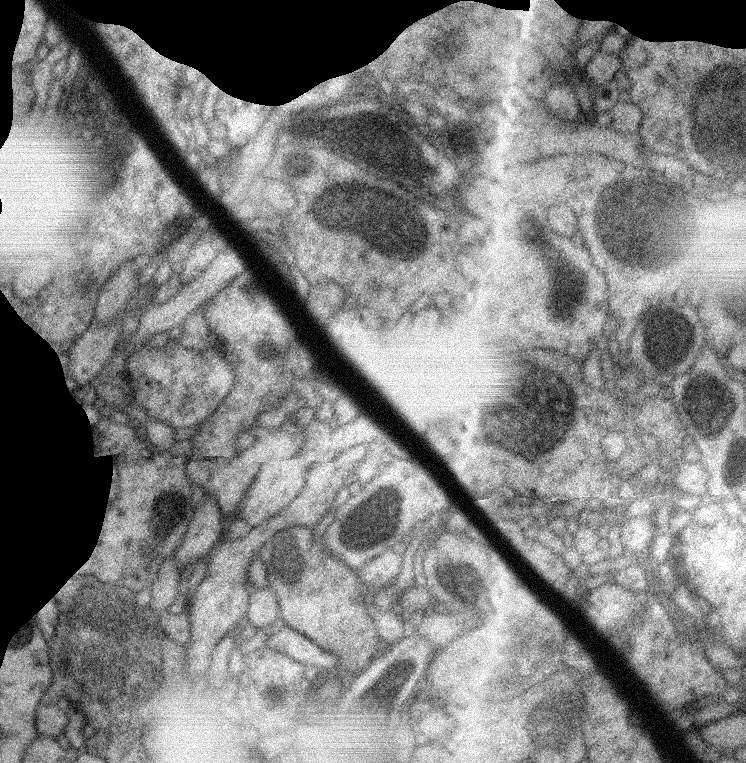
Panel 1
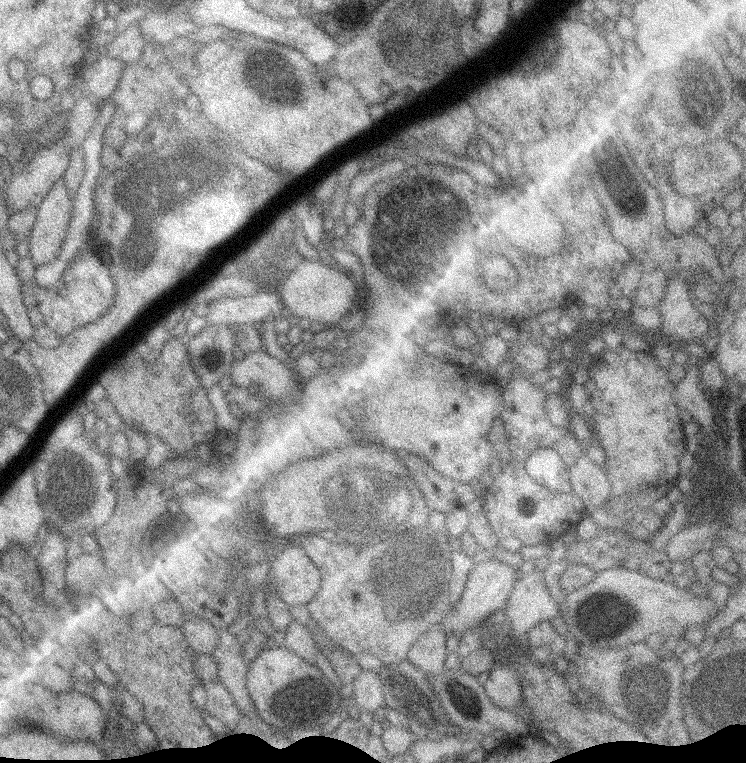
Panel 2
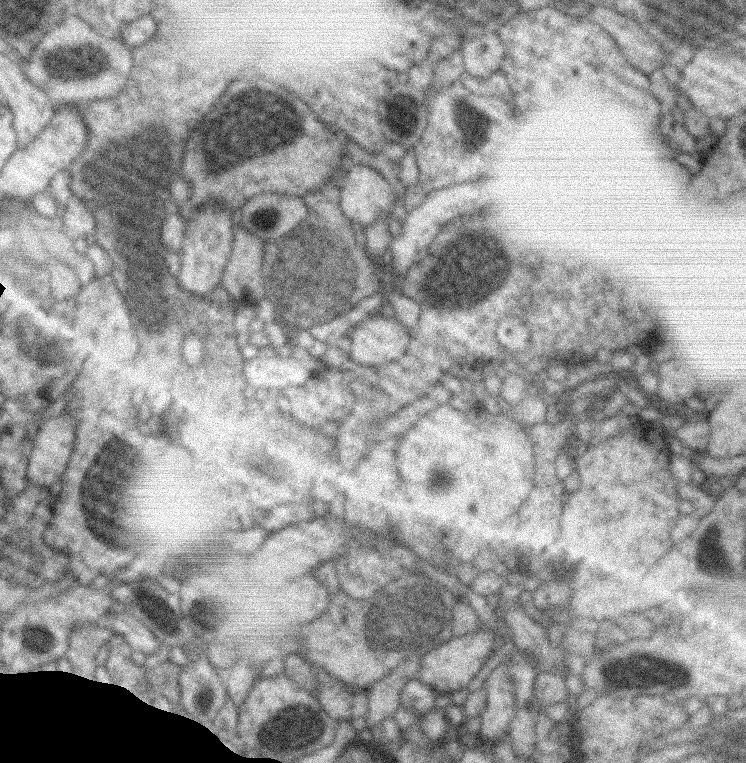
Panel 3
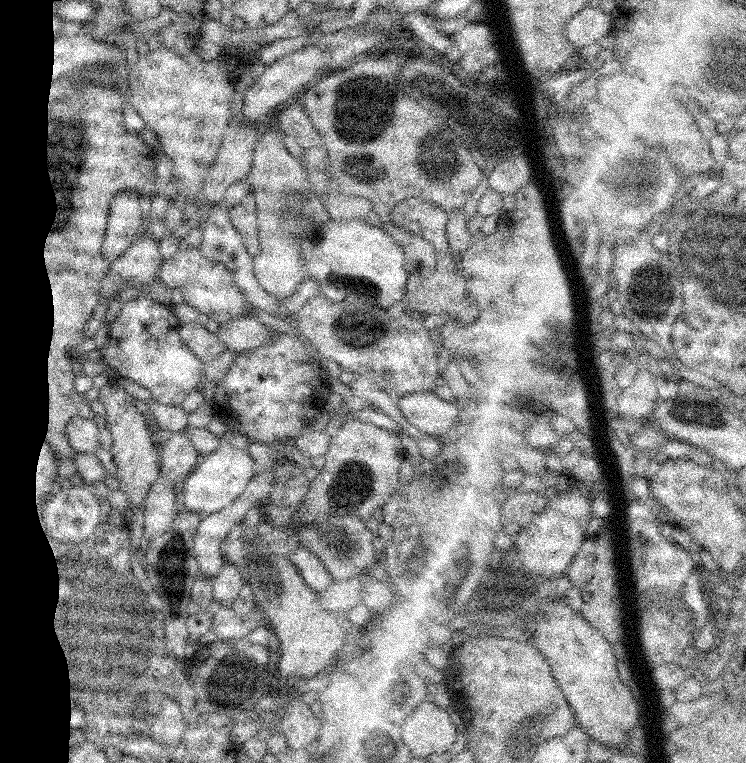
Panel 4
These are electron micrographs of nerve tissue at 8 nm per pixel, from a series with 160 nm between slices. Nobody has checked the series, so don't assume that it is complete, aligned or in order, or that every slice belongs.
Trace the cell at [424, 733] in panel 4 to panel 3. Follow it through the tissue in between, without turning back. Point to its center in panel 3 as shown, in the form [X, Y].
[304, 598]

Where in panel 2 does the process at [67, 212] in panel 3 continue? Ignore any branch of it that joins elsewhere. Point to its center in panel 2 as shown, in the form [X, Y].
[52, 215]

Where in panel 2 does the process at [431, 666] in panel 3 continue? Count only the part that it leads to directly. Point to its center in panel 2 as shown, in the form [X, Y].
[486, 589]

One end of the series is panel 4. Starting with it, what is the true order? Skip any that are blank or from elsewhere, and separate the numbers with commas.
4, 1, 2, 3

